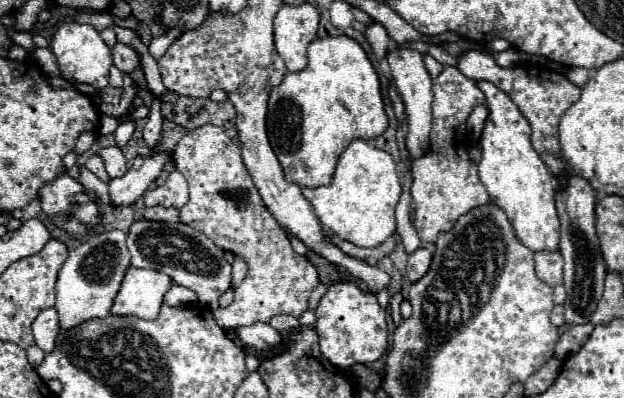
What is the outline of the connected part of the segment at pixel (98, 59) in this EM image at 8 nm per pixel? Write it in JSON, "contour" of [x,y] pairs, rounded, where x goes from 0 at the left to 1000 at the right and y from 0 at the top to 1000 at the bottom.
{"contour":[[[111,55],[111,60],[101,60],[85,101],[82,101],[82,126],[85,136],[91,141],[91,156],[95,156],[95,171],[101,181],[101,196],[107,201],[123,201],[123,206],[136,206],[136,211],[146,211],[159,226],[165,226],[175,206],[175,166],[181,161],[178,151],[178,121],[162,101],[159,80],[143,65],[143,60],[123,60],[123,55]]]}

